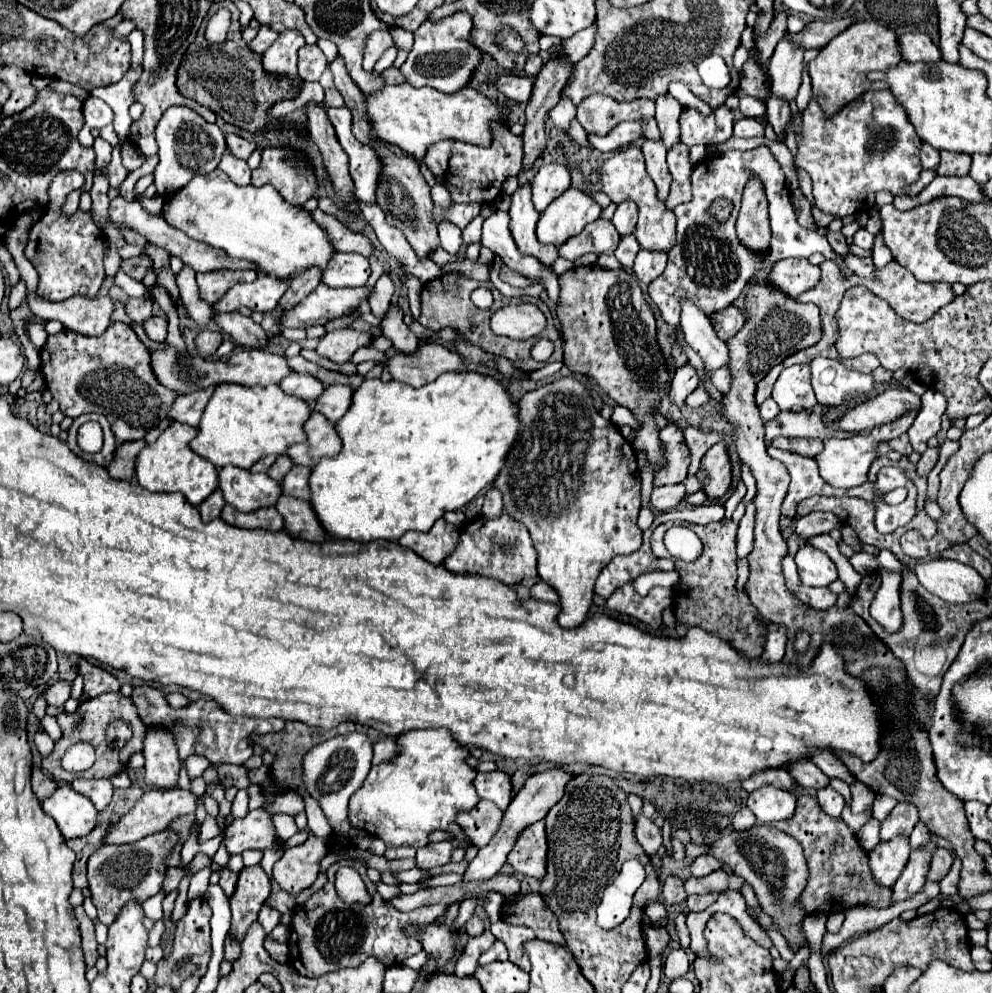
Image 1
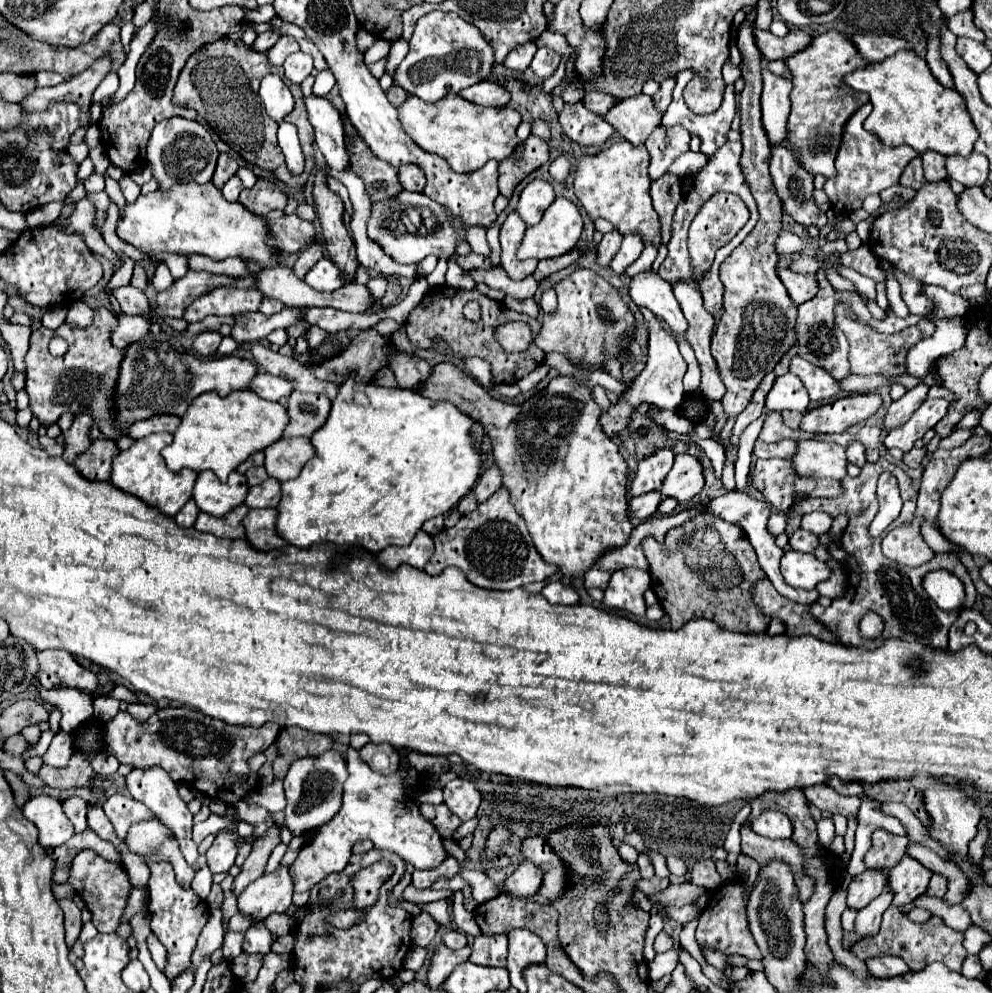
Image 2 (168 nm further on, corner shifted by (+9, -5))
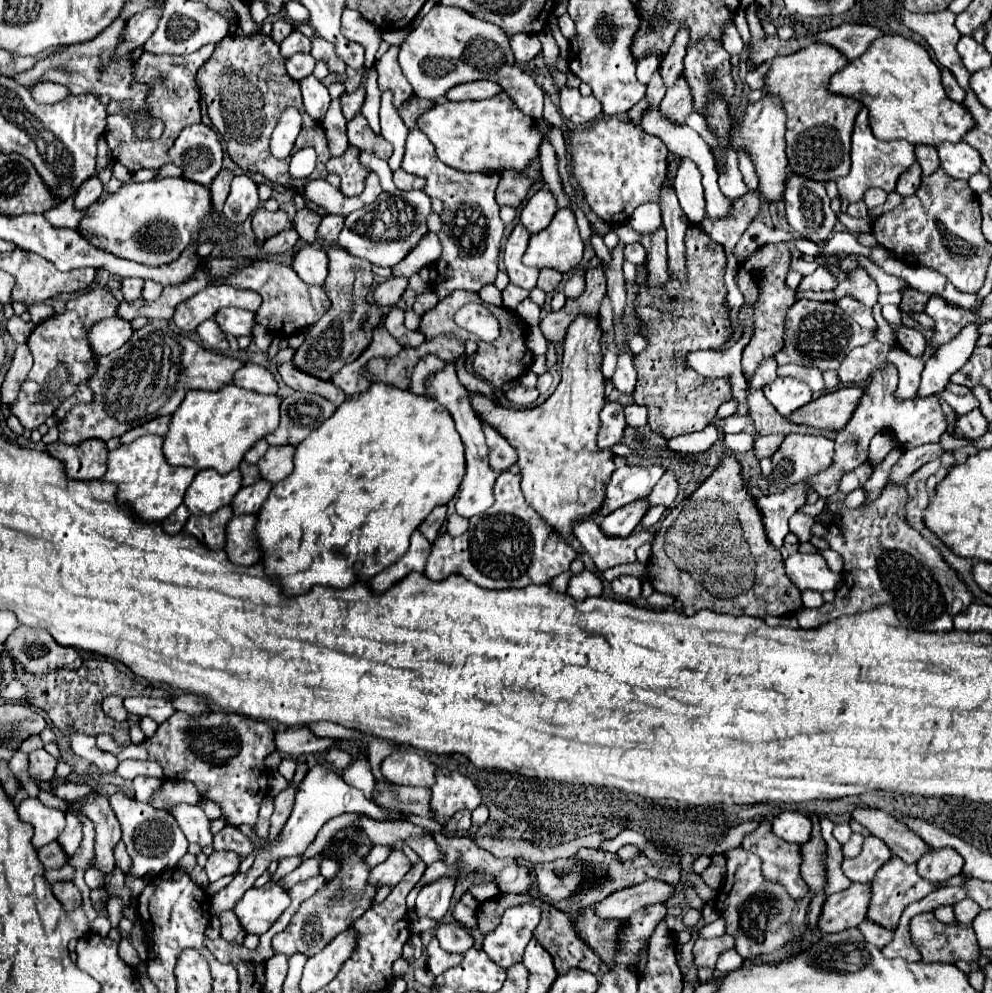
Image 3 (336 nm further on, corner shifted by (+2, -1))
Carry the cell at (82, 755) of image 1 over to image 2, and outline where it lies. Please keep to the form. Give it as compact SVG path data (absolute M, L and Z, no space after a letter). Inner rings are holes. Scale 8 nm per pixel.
M59 731L59 733L53 737L47 753L45 753L41 759L43 759L45 765L65 767L65 765L67 765L67 759L71 759L71 755L73 755L71 735L65 733L65 731Z

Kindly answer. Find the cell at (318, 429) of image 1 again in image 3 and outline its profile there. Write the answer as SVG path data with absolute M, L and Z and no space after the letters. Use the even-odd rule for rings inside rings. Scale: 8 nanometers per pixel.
M290 445L270 447L266 451L266 455L258 461L262 479L266 479L270 483L278 483L278 481L286 479L286 475L290 475L294 471L294 451L296 451L296 447L290 447Z

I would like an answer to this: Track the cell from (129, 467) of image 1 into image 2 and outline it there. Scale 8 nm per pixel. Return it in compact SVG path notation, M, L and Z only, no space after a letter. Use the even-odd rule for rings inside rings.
M97 439L87 451L83 451L73 463L75 469L89 481L109 481L111 461L119 453L111 439Z

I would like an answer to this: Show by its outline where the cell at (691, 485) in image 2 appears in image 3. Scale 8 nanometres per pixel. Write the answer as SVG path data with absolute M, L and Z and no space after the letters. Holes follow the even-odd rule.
M666 471L664 477L658 481L658 485L652 489L652 493L646 497L650 505L666 505L670 507L670 503L676 499L678 489L680 487L680 477L674 471Z

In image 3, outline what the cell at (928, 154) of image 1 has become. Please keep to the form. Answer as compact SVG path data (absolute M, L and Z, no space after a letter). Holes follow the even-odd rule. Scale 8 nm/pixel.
M914 163L914 167L910 167L908 171L904 171L898 179L898 185L896 185L896 191L904 197L912 195L914 191L918 191L920 187L920 181L922 181L922 169L918 167L918 163Z

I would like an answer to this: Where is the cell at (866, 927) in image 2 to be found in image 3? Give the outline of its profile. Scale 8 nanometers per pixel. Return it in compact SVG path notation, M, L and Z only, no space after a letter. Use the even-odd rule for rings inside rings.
M864 919L864 921L858 925L858 929L862 931L864 939L866 939L868 943L876 945L878 949L880 949L880 947L884 947L886 943L890 943L892 931L886 931L886 929L878 927L878 923L868 923L868 919Z

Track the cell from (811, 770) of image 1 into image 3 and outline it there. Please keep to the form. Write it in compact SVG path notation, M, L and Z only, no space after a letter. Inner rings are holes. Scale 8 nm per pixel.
M852 807L852 819L864 825L872 835L882 839L894 855L906 863L916 863L928 845L906 825L898 823L892 815L874 807Z

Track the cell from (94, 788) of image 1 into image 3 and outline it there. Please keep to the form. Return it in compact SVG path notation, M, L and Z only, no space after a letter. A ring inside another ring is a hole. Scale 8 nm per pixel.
M66 813L66 829L58 837L58 843L64 847L66 855L72 857L82 841L82 821L74 813Z

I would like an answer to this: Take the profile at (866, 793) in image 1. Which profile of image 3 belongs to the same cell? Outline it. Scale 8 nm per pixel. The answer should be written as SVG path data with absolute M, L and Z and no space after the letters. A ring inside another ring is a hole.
M852 833L852 837L850 837L850 841L844 845L844 859L848 859L848 857L856 857L860 851L862 851L862 843L864 843L864 835L860 835L860 833Z

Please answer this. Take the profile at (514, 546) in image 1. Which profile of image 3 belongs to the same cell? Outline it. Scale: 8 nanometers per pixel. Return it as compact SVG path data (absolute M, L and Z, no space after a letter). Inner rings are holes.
M504 471L494 483L494 499L496 503L486 513L470 519L470 527L464 535L452 537L450 533L442 533L436 537L424 569L426 577L440 581L450 573L462 573L484 589L508 589L548 583L552 577L568 571L570 563L576 559L576 551L564 537L550 531L540 515L524 501L520 475Z

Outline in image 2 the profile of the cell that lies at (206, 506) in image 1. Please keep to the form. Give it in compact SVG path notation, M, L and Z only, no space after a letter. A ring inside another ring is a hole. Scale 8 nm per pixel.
M189 501L189 503L177 513L177 517L173 517L173 519L175 519L175 523L177 523L179 527L193 527L197 515L199 515L199 509L195 507L195 503Z

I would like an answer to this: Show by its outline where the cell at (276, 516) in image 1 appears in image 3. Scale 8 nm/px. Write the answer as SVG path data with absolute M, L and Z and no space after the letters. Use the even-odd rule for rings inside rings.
M222 507L214 515L192 515L184 531L198 537L202 543L206 543L212 549L222 549L226 545L226 523L234 517L232 507Z

